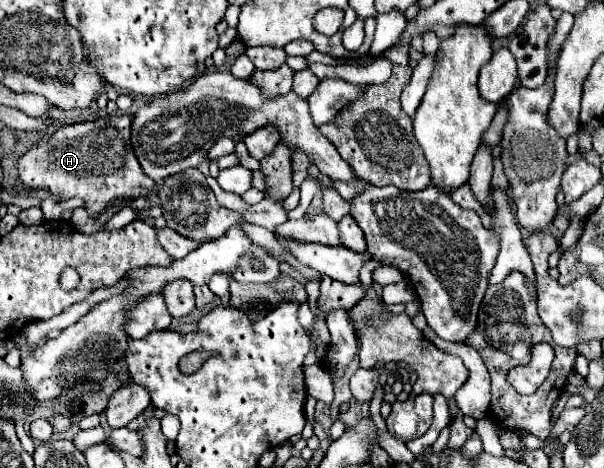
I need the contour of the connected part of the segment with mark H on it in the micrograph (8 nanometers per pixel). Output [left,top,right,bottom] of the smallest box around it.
[18,115,156,213]

